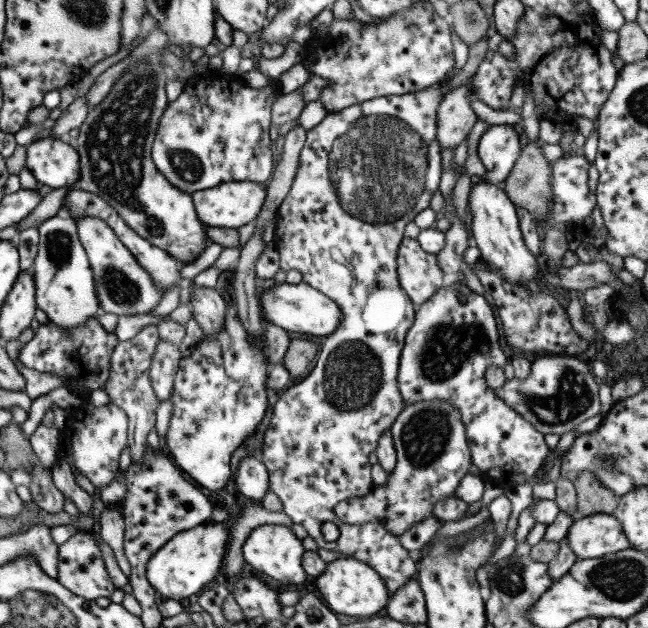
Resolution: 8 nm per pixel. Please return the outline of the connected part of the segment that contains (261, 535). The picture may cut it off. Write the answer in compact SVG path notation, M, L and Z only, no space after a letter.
M262 524L252 529L248 538L244 541L242 547L243 557L247 564L260 573L288 585L290 588L296 588L306 580L306 571L303 569L302 555L304 546L302 539L298 539L292 529L282 524Z

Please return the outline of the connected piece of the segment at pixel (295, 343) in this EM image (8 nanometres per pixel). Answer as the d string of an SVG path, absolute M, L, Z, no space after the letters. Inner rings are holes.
M309 337L290 341L282 363L292 378L300 376L310 368L318 347L318 341Z

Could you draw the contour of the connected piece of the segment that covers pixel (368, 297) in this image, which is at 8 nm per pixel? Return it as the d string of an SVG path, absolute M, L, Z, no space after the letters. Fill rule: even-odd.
M445 86L426 87L418 92L403 95L379 96L378 98L343 108L338 112L328 113L324 120L320 121L312 130L306 133L304 148L299 156L299 167L291 184L291 189L278 207L275 221L275 237L272 243L280 254L280 269L283 271L298 270L302 273L302 282L322 292L328 299L334 300L340 308L340 324L338 328L328 337L320 341L320 352L317 355L316 366L310 374L297 385L292 384L285 391L279 393L279 399L271 408L272 418L270 425L265 431L265 443L262 444L262 462L269 472L269 488L278 496L283 504L283 512L292 522L302 524L310 538L314 538L319 548L326 550L338 550L347 557L355 558L360 562L371 566L386 583L389 596L395 594L396 590L407 583L418 568L416 562L409 552L401 545L398 536L388 532L380 522L364 524L348 524L338 519L335 514L335 506L348 499L358 499L372 493L375 482L372 480L370 454L375 452L378 439L384 431L388 431L396 417L405 409L403 398L398 389L399 358L405 343L405 336L415 320L416 306L406 296L404 289L398 282L396 258L400 244L404 240L404 226L410 224L415 216L429 207L430 198L440 184L442 169L442 148L437 135L437 112L445 93ZM333 522L340 530L340 536L329 542L322 535L322 524Z

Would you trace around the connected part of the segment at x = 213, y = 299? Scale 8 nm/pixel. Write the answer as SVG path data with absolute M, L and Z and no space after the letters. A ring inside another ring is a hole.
M197 288L190 291L192 315L206 337L213 338L223 329L226 302L213 288Z

